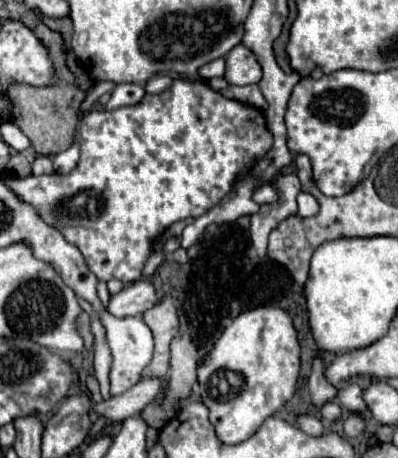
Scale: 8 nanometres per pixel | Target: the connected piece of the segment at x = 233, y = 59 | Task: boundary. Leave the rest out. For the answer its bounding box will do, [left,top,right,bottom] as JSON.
[227,43,261,85]

